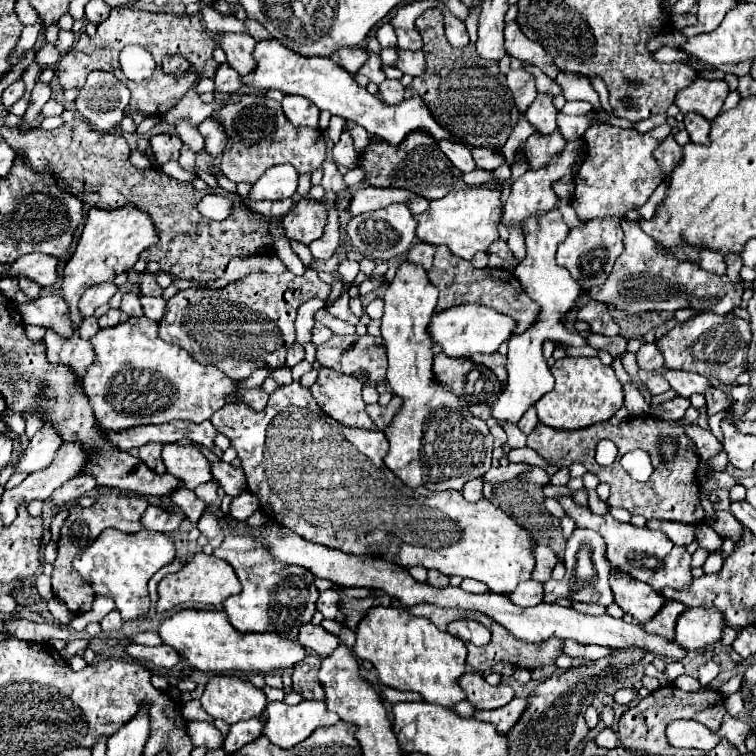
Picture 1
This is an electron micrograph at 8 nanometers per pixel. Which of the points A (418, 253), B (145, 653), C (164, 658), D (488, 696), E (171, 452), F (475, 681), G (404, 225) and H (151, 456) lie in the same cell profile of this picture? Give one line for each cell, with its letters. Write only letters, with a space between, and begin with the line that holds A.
A
B C
D F
E
G
H

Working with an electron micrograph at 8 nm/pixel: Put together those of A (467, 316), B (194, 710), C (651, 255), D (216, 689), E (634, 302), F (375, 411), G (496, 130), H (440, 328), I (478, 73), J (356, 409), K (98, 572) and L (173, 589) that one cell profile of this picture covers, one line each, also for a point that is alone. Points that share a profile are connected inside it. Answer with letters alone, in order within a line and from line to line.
A H
B
C E
D
F
G I
J
K
L

